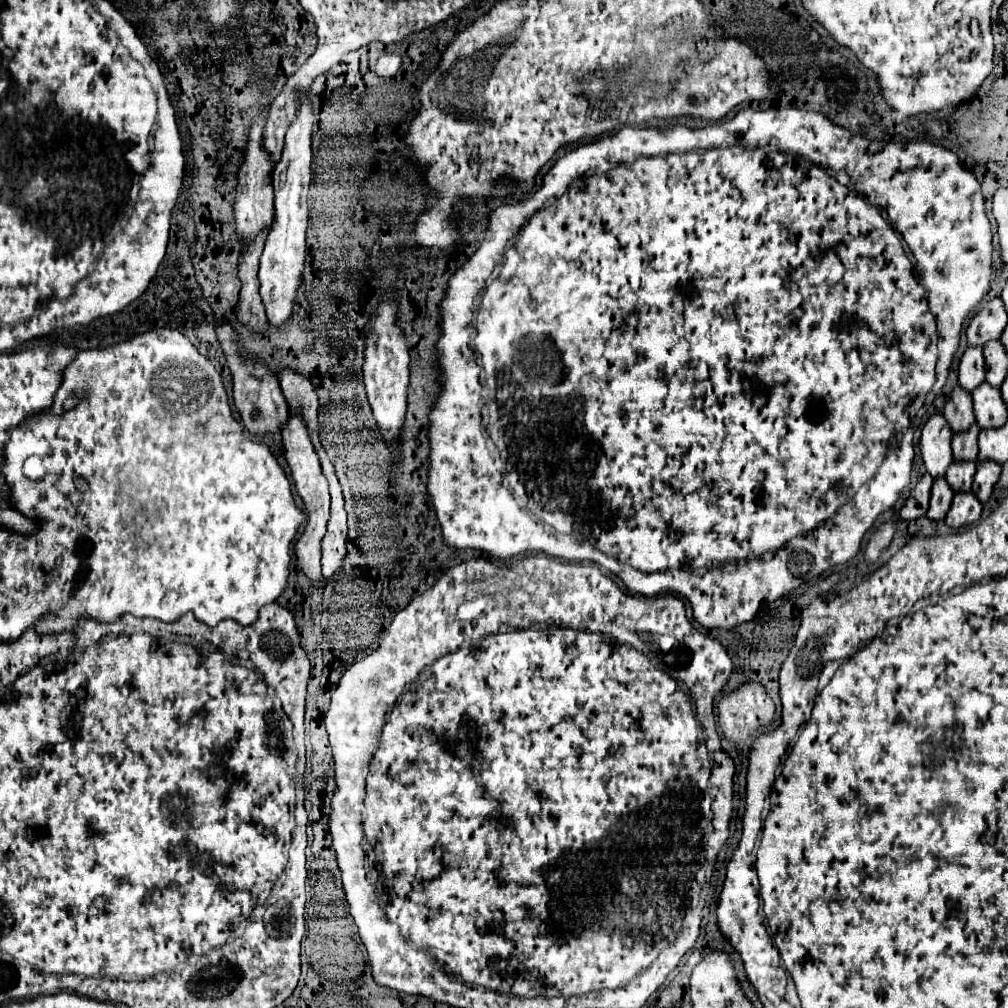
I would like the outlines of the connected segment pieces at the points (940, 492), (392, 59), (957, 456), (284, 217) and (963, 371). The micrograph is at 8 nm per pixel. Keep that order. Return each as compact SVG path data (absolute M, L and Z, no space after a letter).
M934 479L934 487L930 491L930 509L926 515L930 519L944 519L944 515L952 505L952 497L954 497L954 491L950 491L950 485L946 483L946 479Z
M384 53L376 63L376 75L378 77L392 77L402 67L402 57L398 53Z
M974 423L974 427L970 427L970 431L960 431L958 435L952 437L954 461L976 461L978 433L980 433L980 427L978 427L978 423Z
M300 97L300 111L296 121L290 125L290 131L286 133L286 145L282 151L282 159L274 169L274 227L268 231L266 247L260 257L260 295L266 307L268 321L272 325L282 325L288 321L296 289L302 283L302 269L304 269L304 257L306 257L306 227L308 227L308 185L312 179L312 107L308 97Z
M968 347L962 357L960 357L960 365L958 365L958 383L972 391L974 387L978 387L984 381L986 375L986 365L984 365L984 355L980 347Z

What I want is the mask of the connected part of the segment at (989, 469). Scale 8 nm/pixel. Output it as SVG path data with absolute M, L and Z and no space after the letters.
M978 463L972 491L982 503L988 501L992 487L998 481L998 477L1000 477L1000 465L998 463Z

